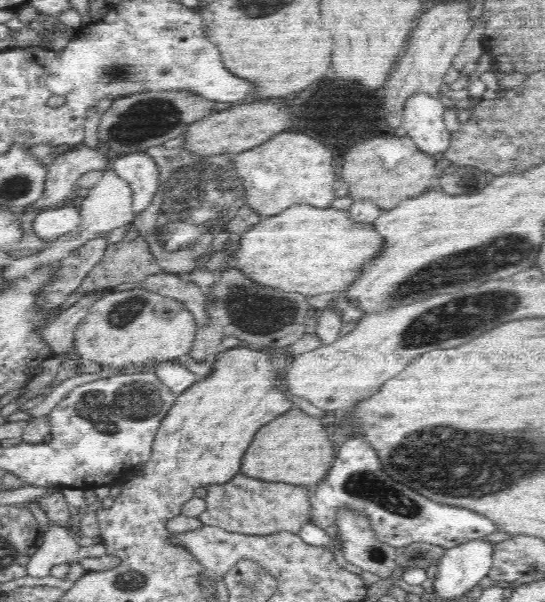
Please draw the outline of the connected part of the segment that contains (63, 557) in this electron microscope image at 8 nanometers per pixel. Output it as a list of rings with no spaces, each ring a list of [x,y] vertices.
[[[49,520],[49,530],[45,531],[42,544],[29,558],[28,575],[44,578],[50,575],[54,565],[81,561],[85,557],[100,557],[106,554],[106,547],[100,544],[79,545],[79,539],[68,532],[66,526],[57,525]]]

